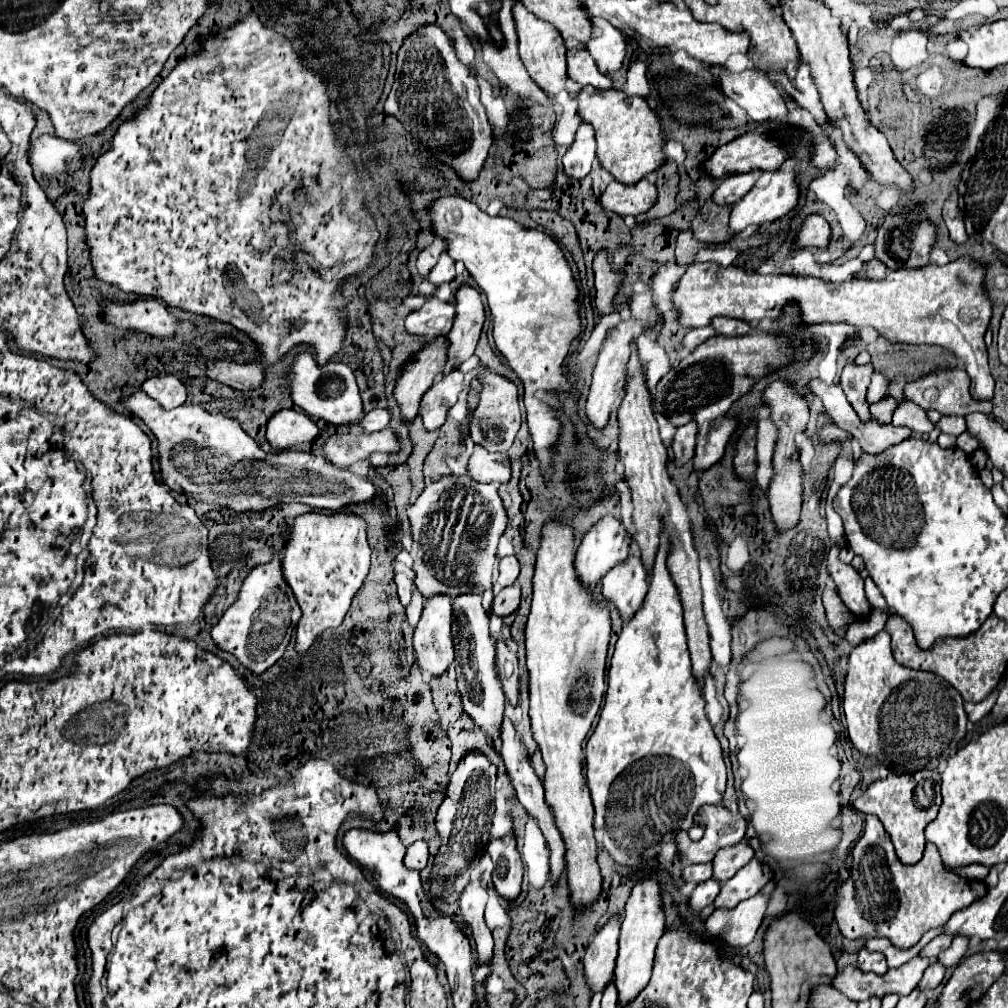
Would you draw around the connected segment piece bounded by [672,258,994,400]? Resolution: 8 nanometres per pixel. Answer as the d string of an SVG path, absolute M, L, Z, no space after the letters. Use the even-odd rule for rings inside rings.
M960 258L946 266L924 266L916 270L894 270L884 280L862 280L852 278L848 282L826 282L822 278L802 278L802 276L782 276L782 274L752 274L748 276L744 270L728 266L722 268L714 262L704 264L692 264L686 268L686 272L680 276L678 286L674 290L672 302L678 310L676 322L680 326L708 326L714 316L730 316L730 318L744 318L748 322L760 322L762 318L778 318L782 308L790 302L798 302L802 310L802 320L808 324L822 324L822 322L846 322L858 330L872 326L878 330L880 336L892 342L904 342L904 344L938 344L942 348L948 348L956 354L958 360L962 360L964 370L972 378L970 392L976 400L990 400L994 394L994 380L990 376L988 358L986 358L986 346L984 346L984 332L988 328L990 316L992 316L992 304L984 296L984 266L978 264L974 268L972 258Z

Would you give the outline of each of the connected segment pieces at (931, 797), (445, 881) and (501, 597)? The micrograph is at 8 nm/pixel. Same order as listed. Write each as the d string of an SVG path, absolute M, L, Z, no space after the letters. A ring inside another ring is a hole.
M920 770L914 774L890 774L886 780L876 780L868 786L864 794L854 800L854 808L864 814L874 814L884 824L890 834L896 854L904 864L914 864L924 852L924 828L936 820L938 808L942 804L940 796L940 776L932 770Z
M478 750L464 756L464 760L460 760L458 768L452 772L446 796L436 814L436 830L442 838L442 846L434 858L434 868L430 874L432 898L454 904L462 896L464 886L470 882L468 868L472 866L472 860L478 858L482 848L482 842L476 840L490 840L490 822L494 814L494 782L496 766L490 764L490 760Z
M512 584L508 588L502 588L500 594L494 598L490 614L494 616L508 616L512 614L520 604L520 586Z

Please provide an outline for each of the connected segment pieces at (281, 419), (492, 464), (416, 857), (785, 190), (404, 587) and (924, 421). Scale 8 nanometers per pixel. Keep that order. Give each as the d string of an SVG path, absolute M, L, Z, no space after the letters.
M294 408L278 410L266 424L266 440L274 450L286 450L300 442L312 442L318 434L318 426L304 412Z
M480 444L468 458L468 472L476 482L508 482L510 480L510 458L508 454L486 452Z
M418 840L408 846L404 856L404 866L410 870L422 870L428 862L428 846L424 840Z
M774 172L768 186L752 188L740 202L734 204L730 214L730 228L742 232L752 226L766 226L776 218L788 214L798 204L798 186L794 172Z
M394 560L394 582L398 586L398 596L404 606L408 606L412 590L414 590L414 570L406 564Z
M902 400L898 404L894 418L892 418L892 424L912 428L912 432L930 432L934 428L932 422L928 420L926 412L918 404L914 404L912 400Z

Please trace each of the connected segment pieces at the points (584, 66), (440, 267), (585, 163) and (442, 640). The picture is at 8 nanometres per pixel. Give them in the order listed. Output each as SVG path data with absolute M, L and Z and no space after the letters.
M568 50L566 54L568 76L578 84L592 84L594 88L612 88L612 80L600 74L596 62L588 54L588 50Z
M444 252L438 260L438 264L430 270L428 274L428 280L434 284L434 286L440 286L442 282L452 282L456 276L456 270L454 270L454 260Z
M580 124L576 138L562 160L566 176L582 180L590 172L594 158L596 158L594 132L592 132L592 128L588 128L588 124Z
M430 596L424 602L422 618L414 632L416 660L426 676L442 674L452 662L452 606L448 596Z

